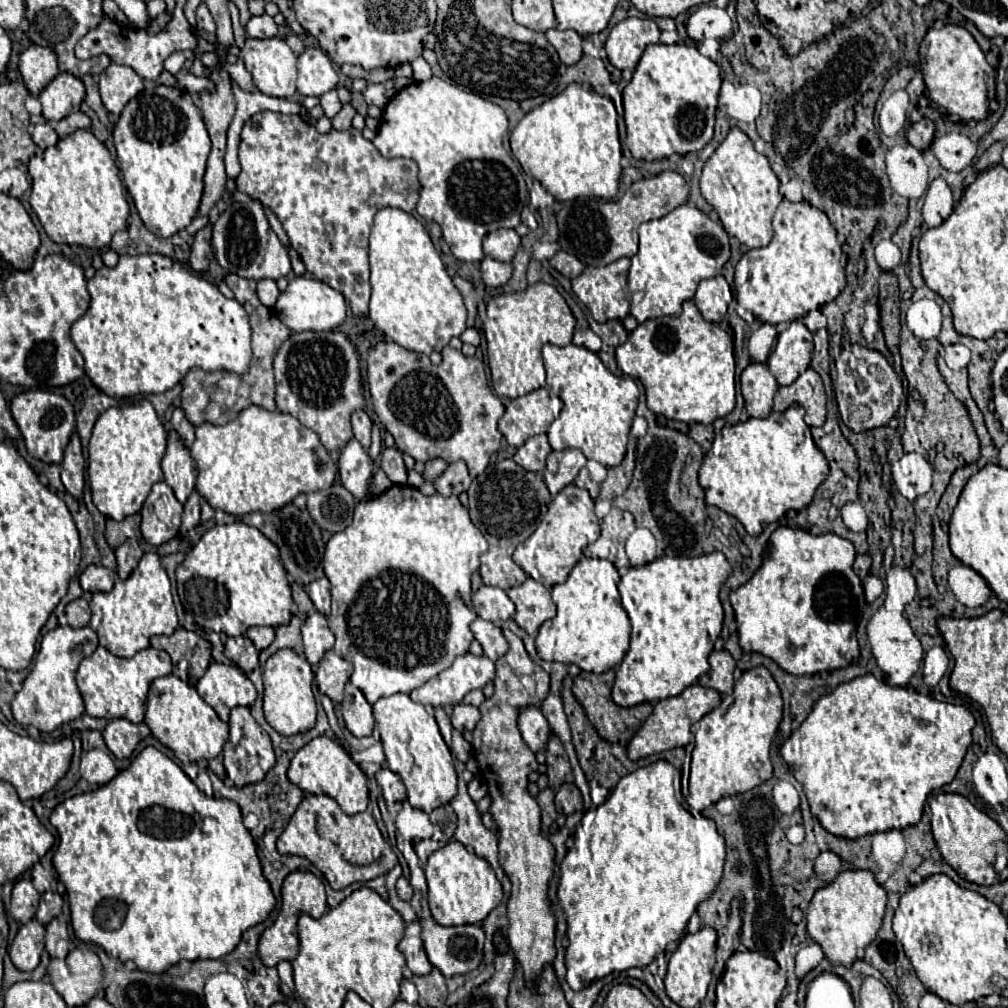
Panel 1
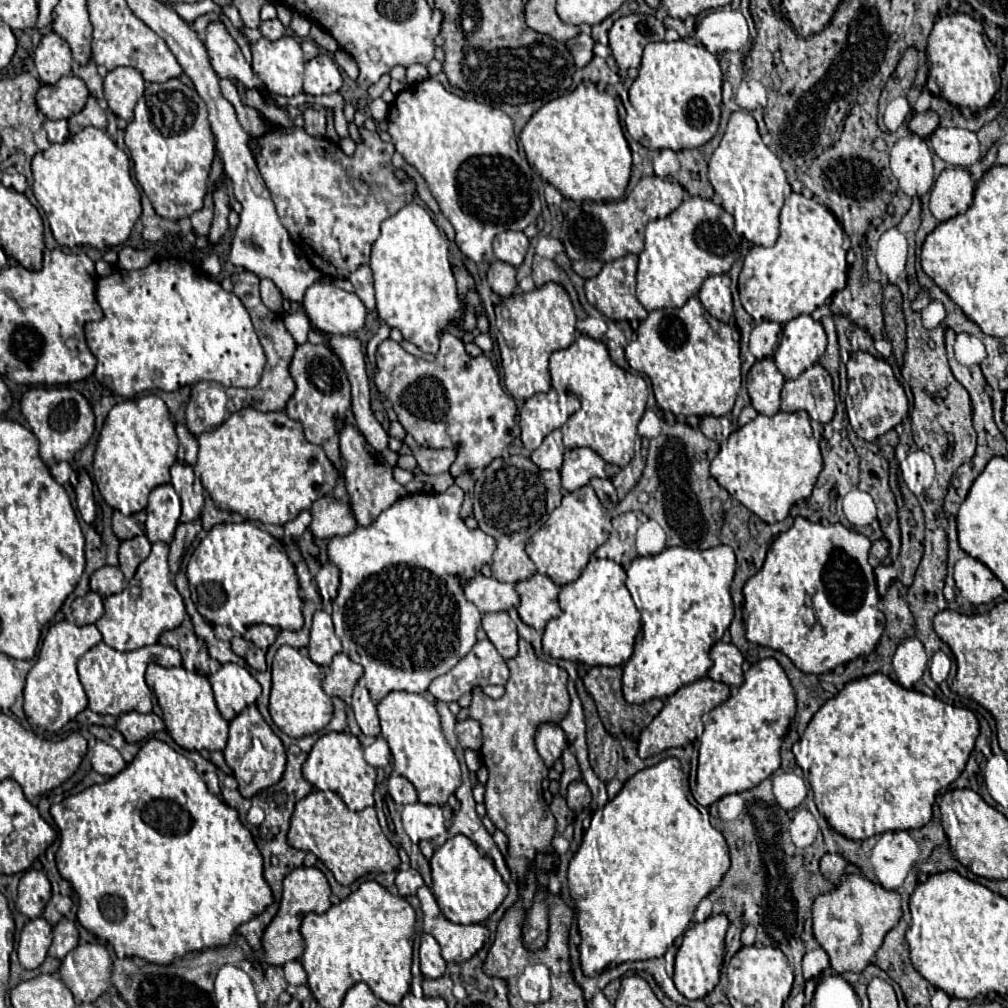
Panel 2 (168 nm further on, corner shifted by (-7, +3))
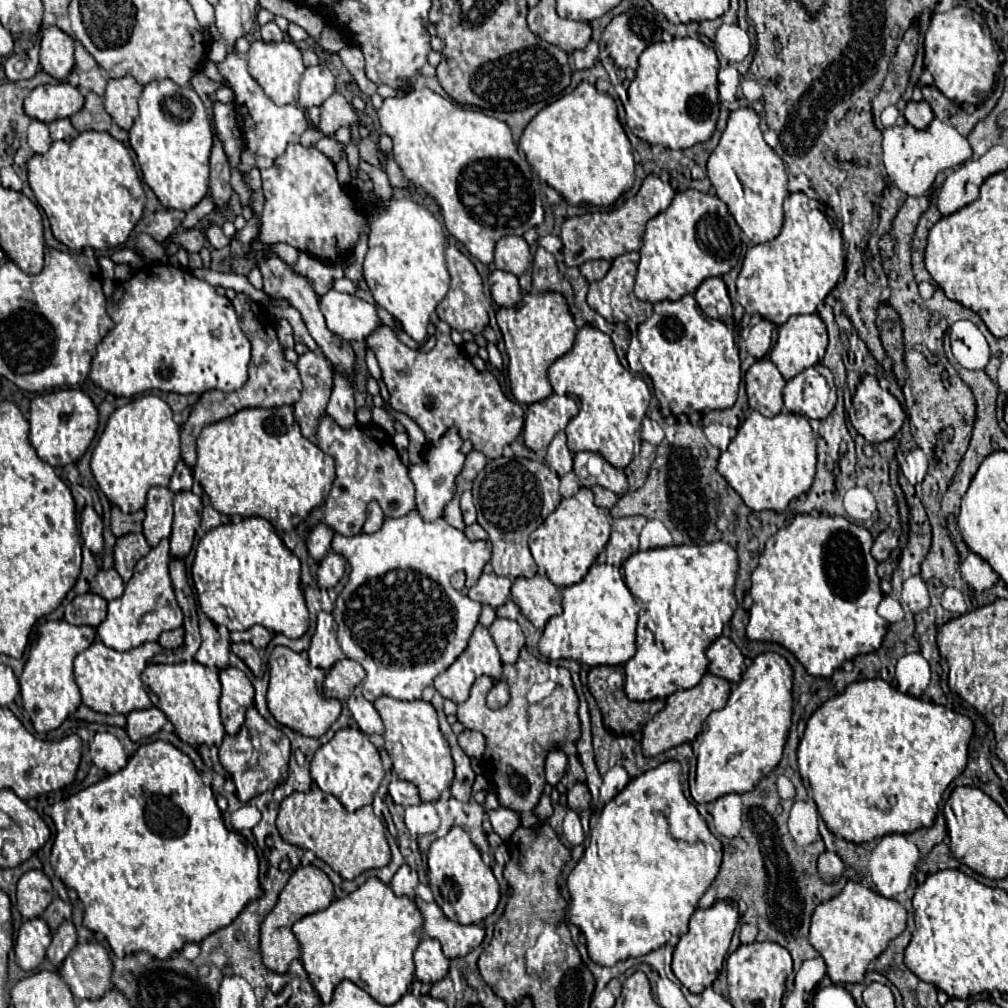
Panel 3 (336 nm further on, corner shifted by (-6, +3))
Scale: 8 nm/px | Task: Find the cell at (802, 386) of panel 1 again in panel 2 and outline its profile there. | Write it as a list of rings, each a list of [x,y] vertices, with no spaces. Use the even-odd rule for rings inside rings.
[[[815,363],[797,379],[783,385],[781,411],[805,411],[813,421],[829,423],[835,413],[835,391],[831,375]]]

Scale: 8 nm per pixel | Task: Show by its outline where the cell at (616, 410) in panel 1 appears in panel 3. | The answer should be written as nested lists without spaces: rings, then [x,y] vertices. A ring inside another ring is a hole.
[[[582,327],[574,347],[550,365],[548,379],[554,393],[568,393],[580,401],[578,415],[566,427],[568,449],[572,453],[594,451],[614,467],[628,467],[634,459],[634,441],[650,403],[650,391],[640,377],[620,365],[610,337],[596,327]]]

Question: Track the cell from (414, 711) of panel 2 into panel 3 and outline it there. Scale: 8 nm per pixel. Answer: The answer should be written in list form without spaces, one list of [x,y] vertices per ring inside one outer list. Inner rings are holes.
[[[378,697],[374,707],[384,721],[384,749],[392,757],[394,773],[404,781],[414,783],[422,801],[438,801],[440,795],[452,785],[454,759],[446,739],[440,733],[436,709],[422,699],[400,701],[394,697]]]

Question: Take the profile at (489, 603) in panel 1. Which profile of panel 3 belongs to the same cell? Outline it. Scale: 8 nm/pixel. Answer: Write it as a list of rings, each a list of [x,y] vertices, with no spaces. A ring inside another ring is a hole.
[[[482,573],[478,583],[468,591],[468,597],[472,601],[498,609],[508,601],[510,585],[512,583],[508,577],[498,577],[496,573]]]

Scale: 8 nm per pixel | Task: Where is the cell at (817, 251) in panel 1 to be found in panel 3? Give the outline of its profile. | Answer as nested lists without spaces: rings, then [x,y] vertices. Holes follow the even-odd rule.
[[[790,193],[784,201],[784,227],[780,235],[746,251],[736,279],[738,301],[746,313],[758,313],[774,325],[784,325],[792,315],[814,313],[843,273],[844,253],[838,229],[828,223],[816,199],[808,199],[804,193]]]

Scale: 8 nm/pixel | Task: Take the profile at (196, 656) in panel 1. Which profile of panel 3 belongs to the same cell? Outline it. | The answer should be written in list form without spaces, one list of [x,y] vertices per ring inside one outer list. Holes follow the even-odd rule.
[[[178,627],[178,629],[172,629],[172,631],[166,631],[160,635],[158,643],[164,647],[164,649],[176,649],[176,647],[182,647],[184,643],[184,627]]]

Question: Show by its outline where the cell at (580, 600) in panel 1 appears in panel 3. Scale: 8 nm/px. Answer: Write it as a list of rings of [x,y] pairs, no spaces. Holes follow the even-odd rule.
[[[594,563],[580,583],[564,589],[564,613],[552,617],[540,639],[540,653],[548,659],[576,659],[590,667],[624,665],[636,653],[638,603],[630,595],[618,567]]]

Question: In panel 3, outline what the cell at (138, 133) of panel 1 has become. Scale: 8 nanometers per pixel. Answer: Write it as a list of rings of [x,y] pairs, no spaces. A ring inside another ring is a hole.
[[[170,79],[144,85],[138,105],[140,117],[130,129],[130,147],[138,155],[144,183],[166,209],[190,211],[208,193],[208,159],[214,129],[206,107],[192,87],[178,87]]]

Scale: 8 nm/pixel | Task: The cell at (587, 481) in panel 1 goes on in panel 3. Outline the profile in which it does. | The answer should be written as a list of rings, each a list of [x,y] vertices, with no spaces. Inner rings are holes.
[[[592,487],[592,491],[594,491],[594,495],[596,495],[596,503],[598,503],[598,507],[604,507],[604,509],[612,509],[614,507],[614,503],[618,501],[618,495],[616,493],[612,493],[612,491],[608,491],[608,489],[604,489],[604,487]]]

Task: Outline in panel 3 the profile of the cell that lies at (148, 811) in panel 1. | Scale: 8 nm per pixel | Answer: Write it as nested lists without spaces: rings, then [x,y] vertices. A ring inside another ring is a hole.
[[[152,741],[152,743],[140,745],[138,751],[128,759],[128,765],[122,771],[104,777],[102,781],[86,787],[84,791],[72,795],[60,803],[54,803],[48,811],[48,815],[52,817],[54,827],[56,827],[54,847],[52,847],[52,855],[50,855],[52,867],[54,867],[56,875],[64,881],[64,885],[74,889],[78,893],[80,901],[84,903],[84,927],[88,927],[90,931],[104,933],[104,937],[110,943],[116,957],[146,951],[156,959],[168,959],[174,951],[180,951],[186,943],[202,943],[208,935],[216,933],[222,927],[228,927],[250,901],[262,897],[262,887],[258,881],[258,857],[256,857],[254,847],[240,833],[230,831],[224,825],[222,811],[216,805],[216,797],[214,797],[212,789],[208,785],[204,785],[192,759],[188,755],[184,755],[180,749],[176,749],[172,743]]]

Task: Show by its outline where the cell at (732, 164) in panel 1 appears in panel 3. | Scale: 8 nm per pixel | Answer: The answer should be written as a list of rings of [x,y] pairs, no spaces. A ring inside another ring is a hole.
[[[750,107],[730,113],[728,127],[708,159],[708,177],[746,237],[754,243],[766,243],[782,229],[782,201],[788,195],[788,177],[782,159],[768,147],[758,123],[760,117]]]

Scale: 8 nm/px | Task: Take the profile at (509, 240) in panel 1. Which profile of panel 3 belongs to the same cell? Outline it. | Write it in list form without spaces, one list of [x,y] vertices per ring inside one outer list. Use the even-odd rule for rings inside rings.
[[[506,235],[496,243],[496,251],[494,251],[496,269],[520,275],[528,267],[528,257],[530,257],[530,249],[524,237]]]

